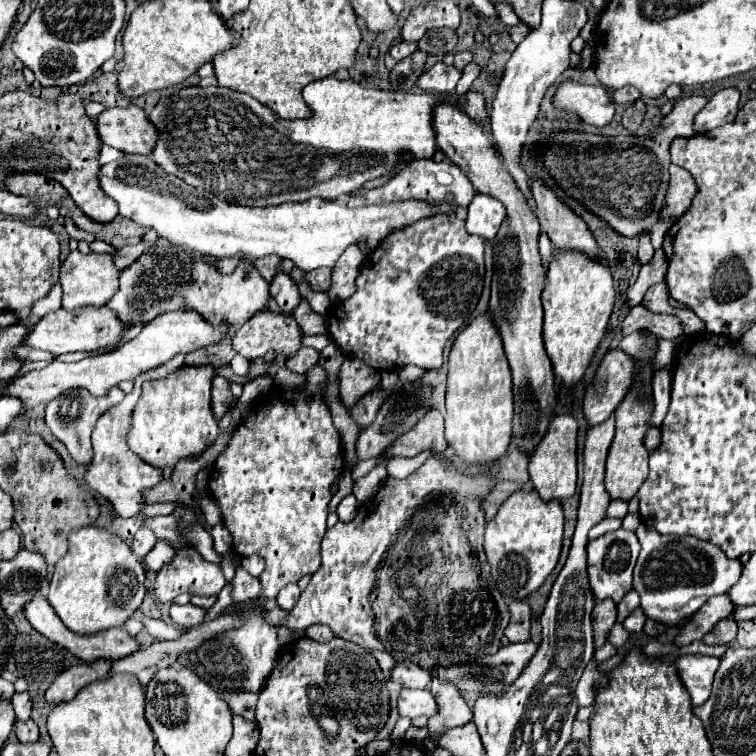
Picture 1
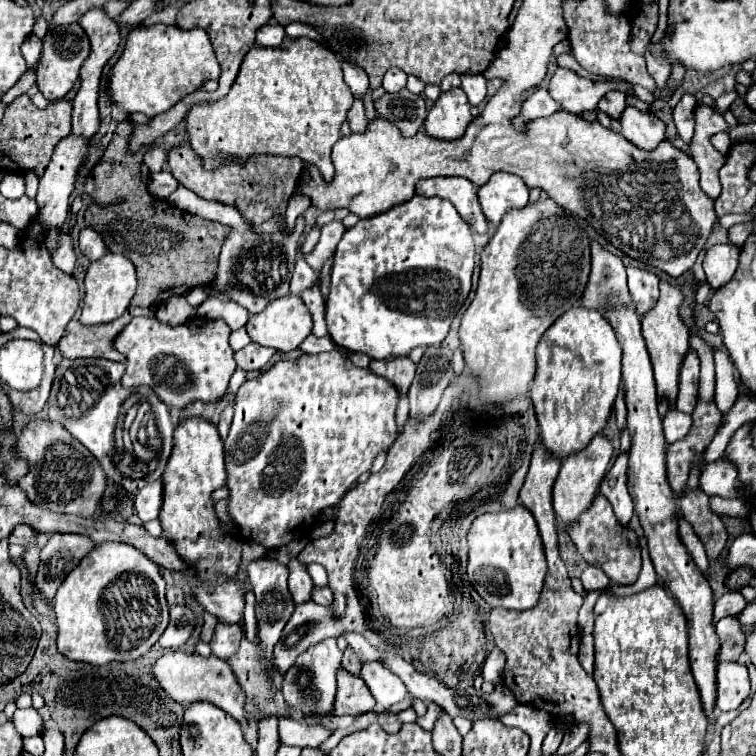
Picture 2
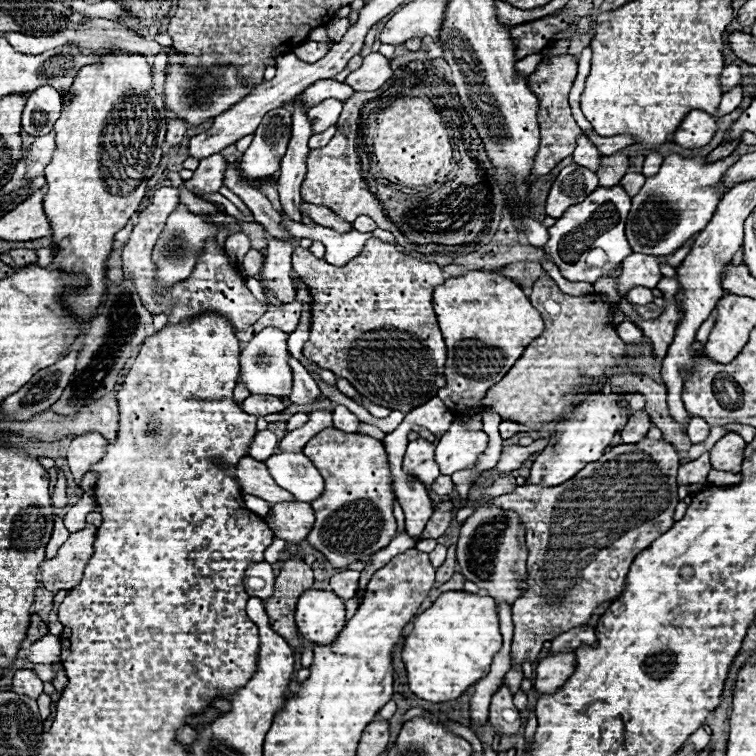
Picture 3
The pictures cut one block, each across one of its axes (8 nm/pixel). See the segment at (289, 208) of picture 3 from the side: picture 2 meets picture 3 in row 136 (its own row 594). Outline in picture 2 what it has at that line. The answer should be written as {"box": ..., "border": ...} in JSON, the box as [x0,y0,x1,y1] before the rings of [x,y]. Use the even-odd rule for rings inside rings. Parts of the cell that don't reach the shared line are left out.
{"box":[288,558,312,604],"border":[[[296,558],[288,564],[290,576],[288,576],[288,588],[292,594],[292,600],[296,604],[308,602],[310,600],[310,590],[312,590],[312,578],[306,572],[306,566],[300,564]]]}

